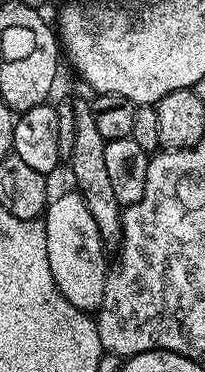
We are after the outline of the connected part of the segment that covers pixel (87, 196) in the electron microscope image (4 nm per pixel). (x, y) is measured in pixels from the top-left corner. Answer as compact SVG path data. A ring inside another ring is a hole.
M88 103L73 104L75 114L75 146L71 149L71 158L67 161L68 167L73 167L73 180L76 191L87 202L87 210L91 210L91 218L99 226L99 234L105 239L106 245L113 246L121 238L121 214L123 206L119 198L115 198L115 190L111 186L107 174L107 161L105 158L106 141L103 134L95 126L95 114Z

